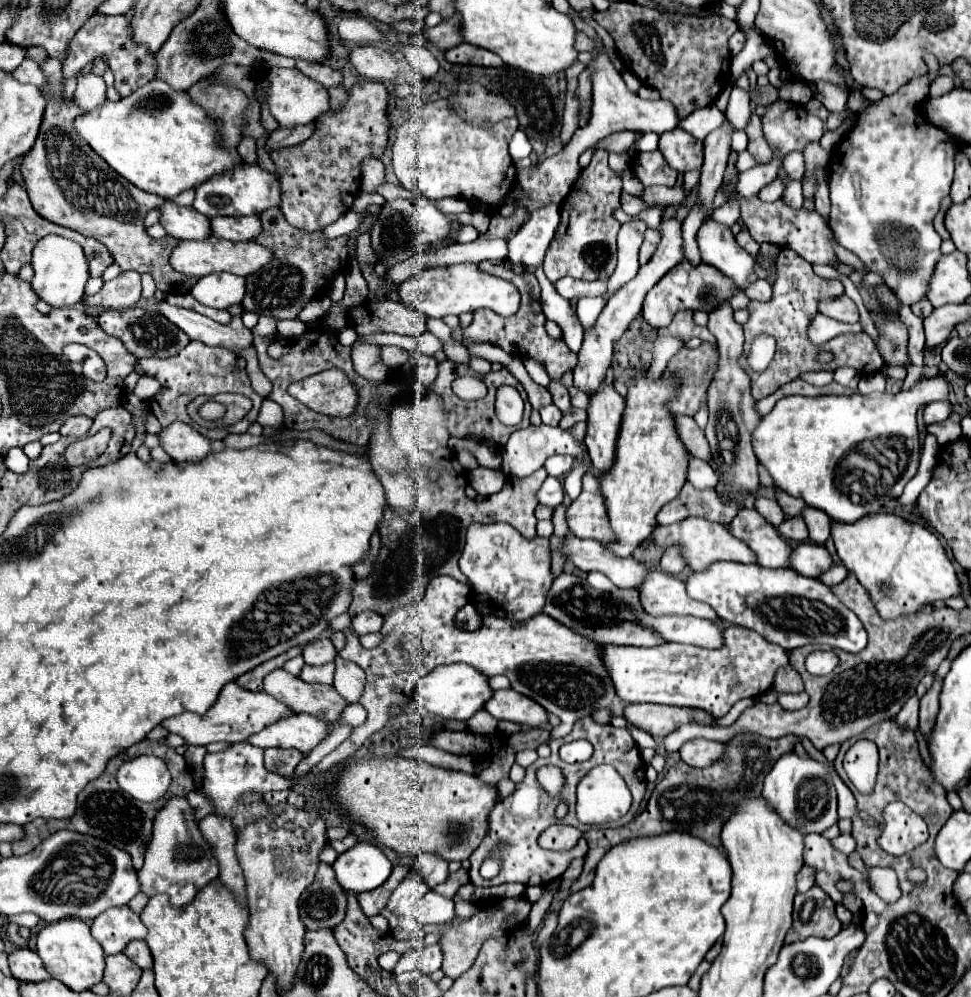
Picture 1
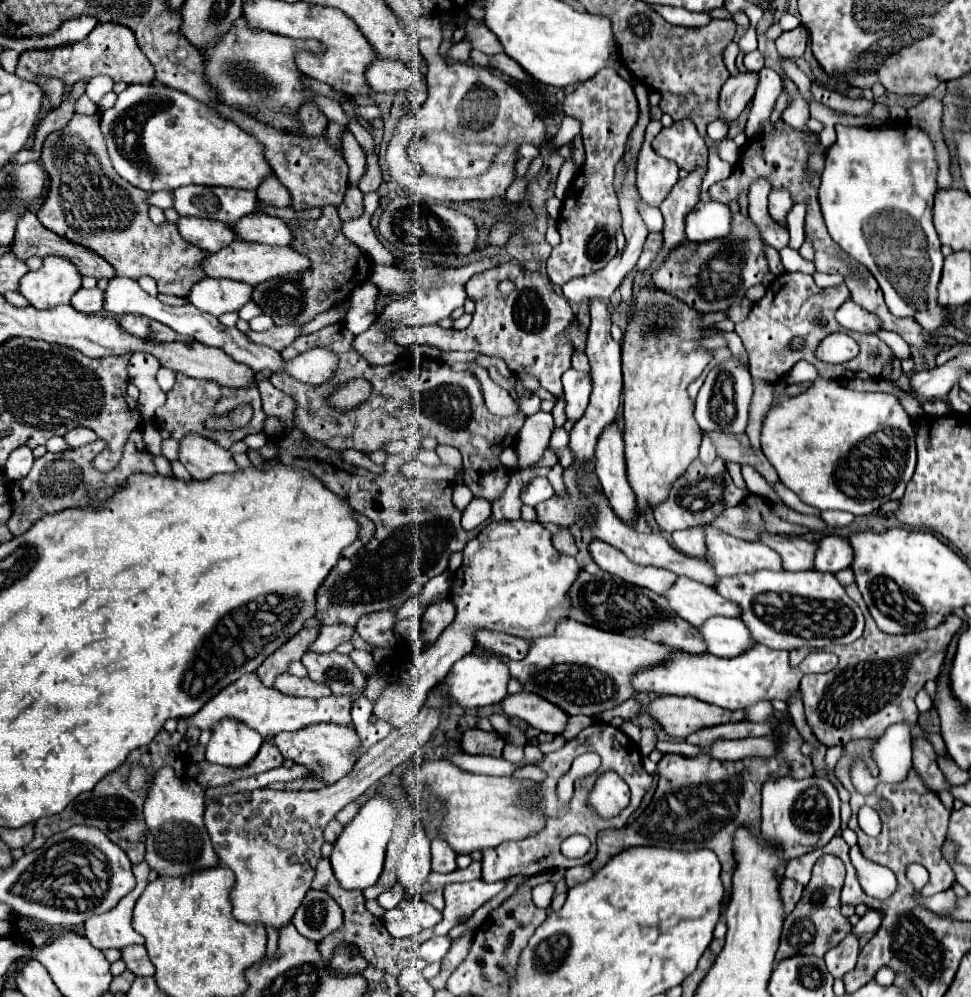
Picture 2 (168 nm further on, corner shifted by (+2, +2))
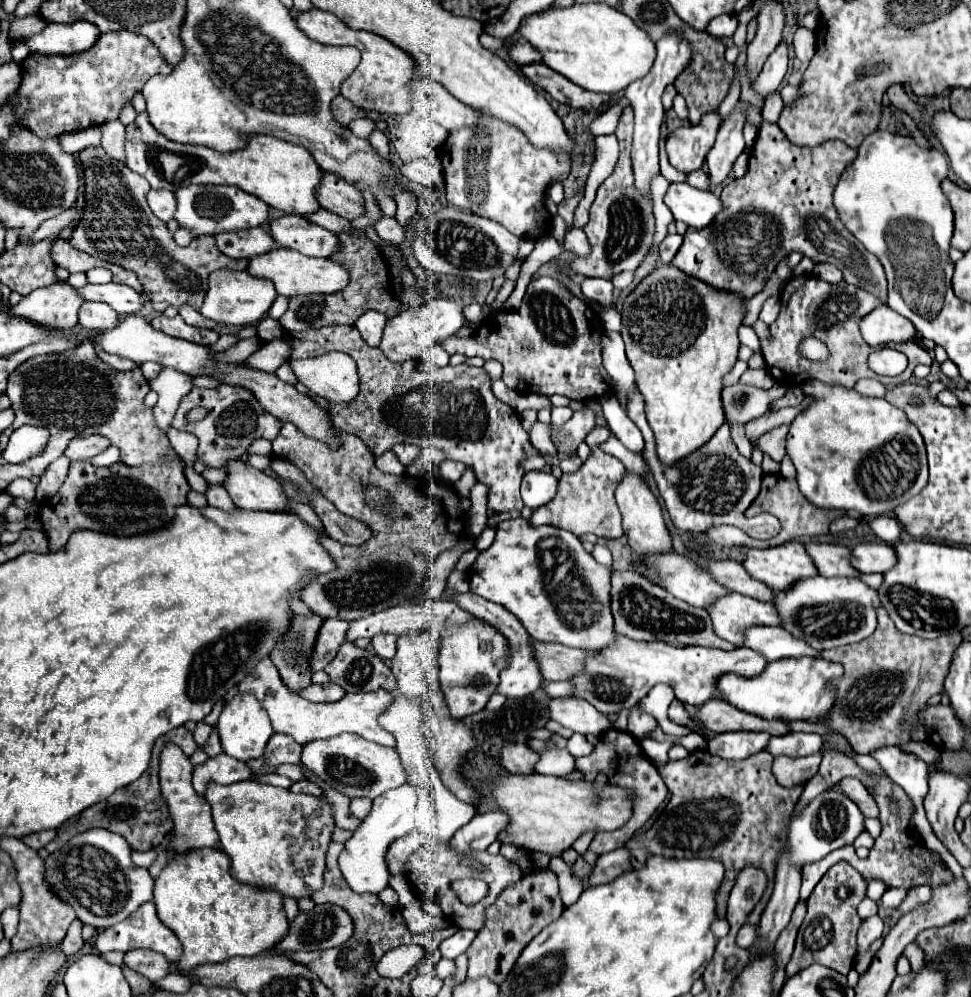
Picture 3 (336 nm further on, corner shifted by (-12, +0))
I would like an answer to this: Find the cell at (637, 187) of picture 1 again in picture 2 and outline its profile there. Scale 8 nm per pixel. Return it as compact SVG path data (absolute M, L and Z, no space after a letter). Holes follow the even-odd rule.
M641 201L641 217L645 217L645 223L649 227L649 232L662 231L664 220L659 208L649 207L645 201Z

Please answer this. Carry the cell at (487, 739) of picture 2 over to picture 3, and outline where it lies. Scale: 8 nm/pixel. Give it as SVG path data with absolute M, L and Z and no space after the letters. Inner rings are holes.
M507 743L503 751L499 751L499 763L509 773L533 773L533 765L537 763L539 753L531 751L525 743Z

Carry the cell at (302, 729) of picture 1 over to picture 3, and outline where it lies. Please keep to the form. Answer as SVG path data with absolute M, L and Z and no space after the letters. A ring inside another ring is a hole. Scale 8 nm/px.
M343 733L331 739L315 739L315 743L303 745L301 763L329 787L337 789L347 797L369 797L375 799L389 789L401 787L407 781L405 769L393 747L383 747L379 743L365 741L363 737Z

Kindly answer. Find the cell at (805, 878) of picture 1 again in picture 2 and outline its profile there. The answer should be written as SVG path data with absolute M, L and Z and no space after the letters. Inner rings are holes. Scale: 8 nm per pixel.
M783 879L779 891L781 891L781 901L783 901L783 917L787 917L787 915L795 909L797 901L801 899L801 891L803 891L803 887L801 887L799 883L795 883L795 881Z

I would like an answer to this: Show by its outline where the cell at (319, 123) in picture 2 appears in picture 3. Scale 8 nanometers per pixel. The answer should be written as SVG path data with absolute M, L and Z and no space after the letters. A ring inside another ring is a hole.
M335 97L333 99L333 109L331 109L333 117L337 123L341 123L343 127L347 127L353 119L359 119L359 117L365 117L365 111L361 111L359 107L355 107L351 101L347 101L345 97Z

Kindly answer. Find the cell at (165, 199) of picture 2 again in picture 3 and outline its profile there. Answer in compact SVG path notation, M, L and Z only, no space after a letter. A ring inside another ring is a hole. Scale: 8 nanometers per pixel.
M151 189L147 193L147 201L149 201L149 207L153 209L153 213L159 215L159 219L163 219L165 223L173 219L173 215L175 215L175 195L171 191Z

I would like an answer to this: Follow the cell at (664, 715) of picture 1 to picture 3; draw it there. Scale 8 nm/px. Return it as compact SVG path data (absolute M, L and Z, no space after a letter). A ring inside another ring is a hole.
M709 699L695 713L697 723L709 733L725 733L725 731L767 731L769 735L785 735L789 727L781 719L763 719L737 707L729 705L723 699Z

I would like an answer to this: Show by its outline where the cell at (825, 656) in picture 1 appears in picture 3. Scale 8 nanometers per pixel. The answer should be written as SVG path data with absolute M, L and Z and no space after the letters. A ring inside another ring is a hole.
M787 657L767 663L765 671L755 677L721 675L717 679L717 693L741 711L759 715L763 719L803 719L815 721L825 715L833 705L833 693L827 689L827 681L843 675L843 665L825 661L819 657Z

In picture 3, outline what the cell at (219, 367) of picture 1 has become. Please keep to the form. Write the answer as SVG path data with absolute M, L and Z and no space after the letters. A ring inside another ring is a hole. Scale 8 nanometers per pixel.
M219 385L215 389L193 387L191 393L183 397L183 401L175 413L175 419L173 419L175 429L189 431L199 439L197 455L203 459L205 467L221 467L223 461L245 455L247 447L259 437L273 441L277 437L281 425L283 423L277 417L269 415L247 389L231 387L231 385ZM195 407L207 409L207 415L201 421L191 423L191 421L187 421L187 413Z

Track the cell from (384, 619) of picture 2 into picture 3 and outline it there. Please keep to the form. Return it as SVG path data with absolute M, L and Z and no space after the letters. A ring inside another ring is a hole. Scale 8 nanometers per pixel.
M379 633L371 639L371 645L375 649L375 653L381 659L393 659L395 651L397 651L397 635L389 635L389 633Z

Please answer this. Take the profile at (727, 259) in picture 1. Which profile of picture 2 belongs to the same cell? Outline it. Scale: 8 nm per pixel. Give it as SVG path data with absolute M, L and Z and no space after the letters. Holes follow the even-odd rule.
M717 201L697 203L685 217L685 235L689 241L709 241L729 233L729 207Z

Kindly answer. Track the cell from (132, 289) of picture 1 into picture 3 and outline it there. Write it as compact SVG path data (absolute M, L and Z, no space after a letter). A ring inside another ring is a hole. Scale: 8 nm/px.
M85 301L79 309L79 325L87 329L109 329L115 327L117 321L119 317L113 315L113 309L107 307L107 303Z

